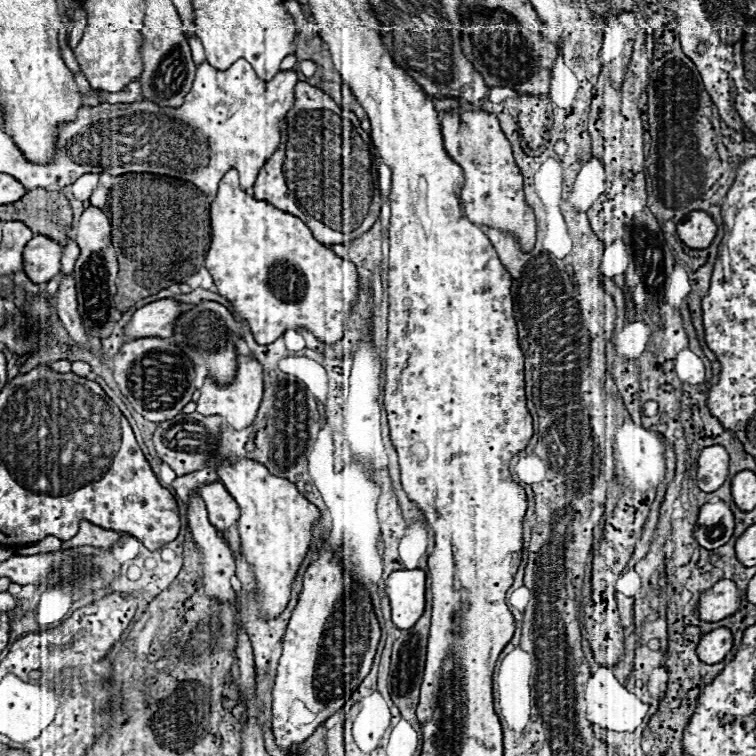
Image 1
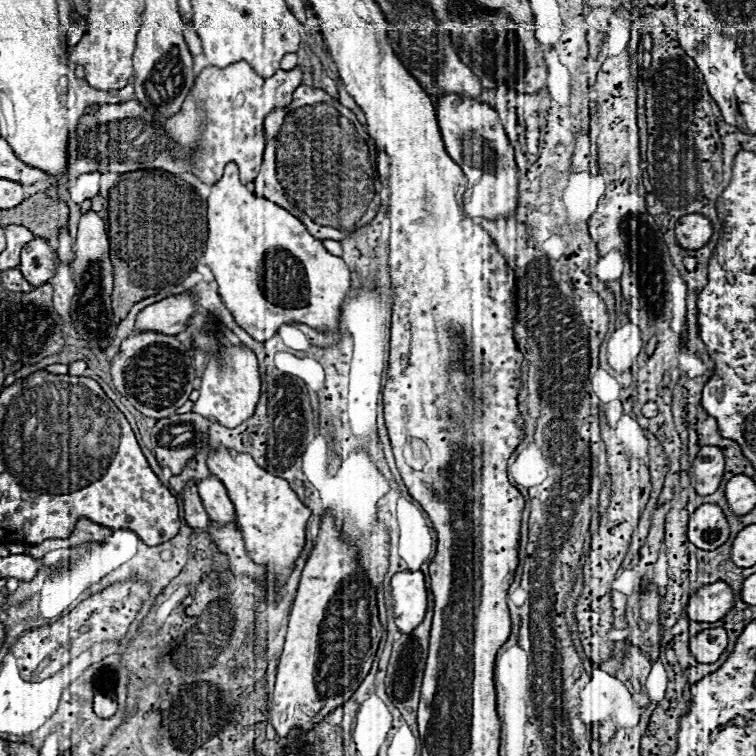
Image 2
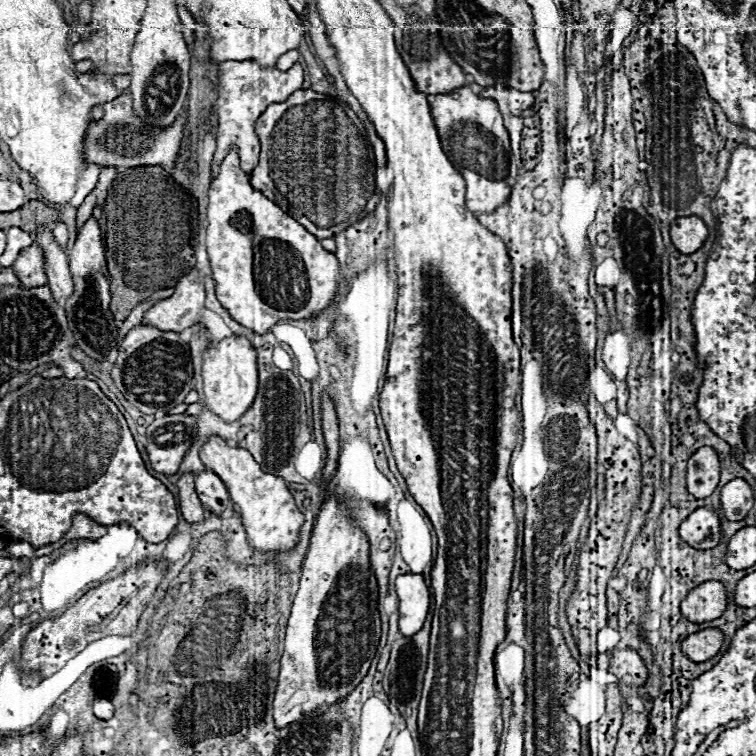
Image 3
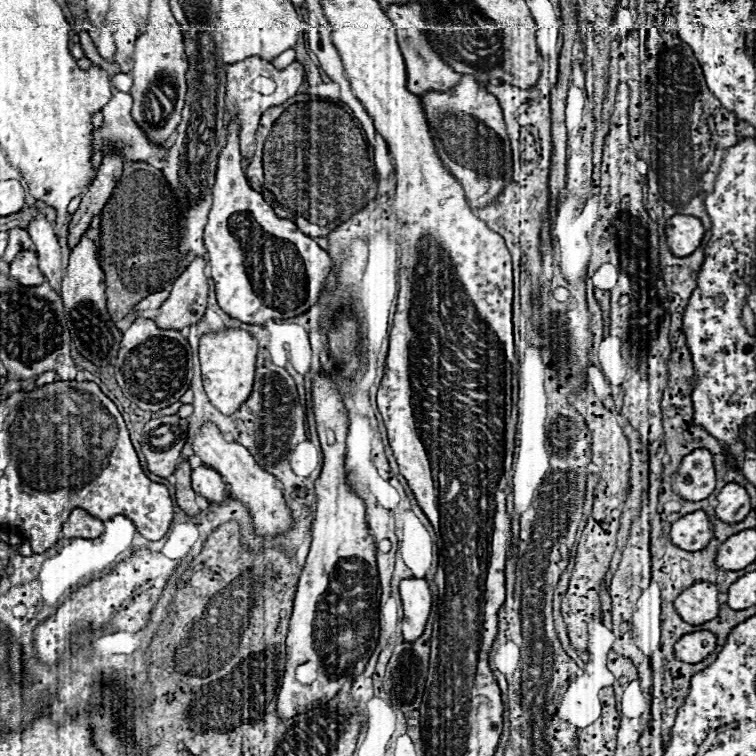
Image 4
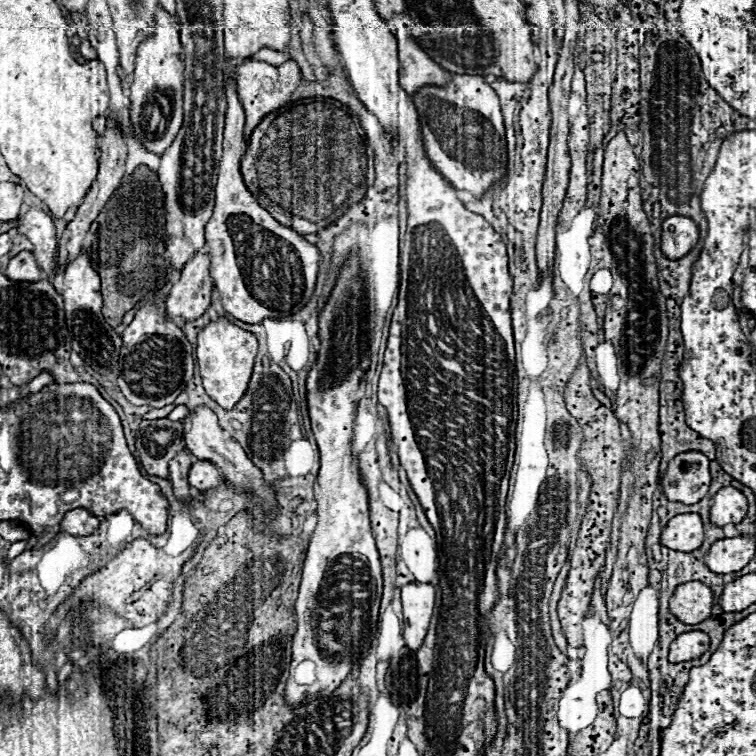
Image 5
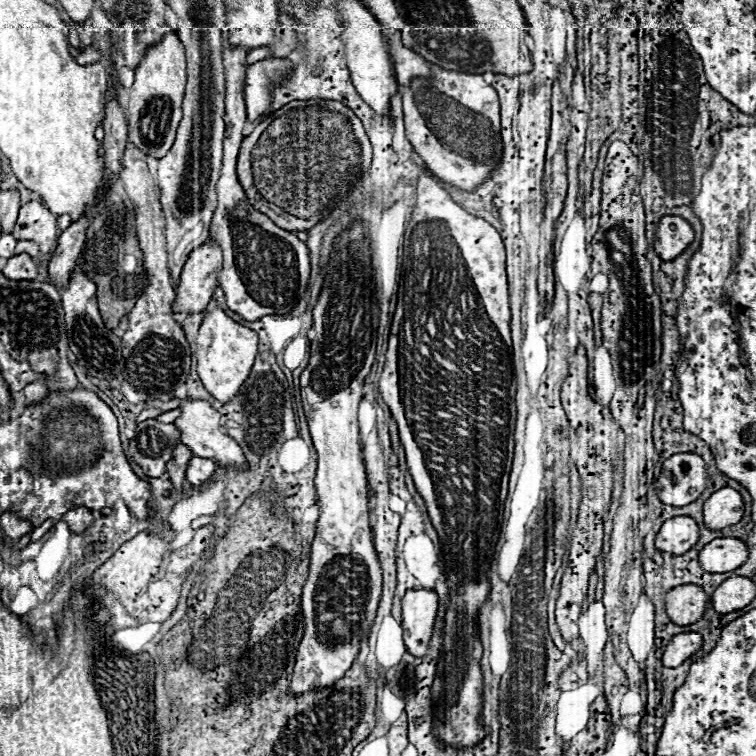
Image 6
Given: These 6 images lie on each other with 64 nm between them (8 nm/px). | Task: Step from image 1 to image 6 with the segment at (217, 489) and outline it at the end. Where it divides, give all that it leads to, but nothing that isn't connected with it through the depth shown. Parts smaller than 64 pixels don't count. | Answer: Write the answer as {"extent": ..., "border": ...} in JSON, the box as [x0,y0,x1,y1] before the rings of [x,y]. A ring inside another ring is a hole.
{"extent":[186,456,216,486],"border":[[[192,456],[188,462],[188,468],[186,468],[186,480],[194,486],[200,486],[214,474],[214,470],[216,470],[214,460],[204,460],[204,458]]]}

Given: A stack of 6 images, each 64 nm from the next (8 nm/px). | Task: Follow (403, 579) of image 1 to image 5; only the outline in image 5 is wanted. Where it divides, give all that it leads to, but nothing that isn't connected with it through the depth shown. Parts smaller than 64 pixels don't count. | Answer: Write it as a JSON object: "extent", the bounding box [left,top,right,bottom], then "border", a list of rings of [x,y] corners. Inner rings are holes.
{"extent":[402,584,434,650],"border":[[[406,584],[402,588],[402,608],[404,608],[404,640],[410,650],[420,650],[432,610],[434,610],[434,586],[430,584]]]}

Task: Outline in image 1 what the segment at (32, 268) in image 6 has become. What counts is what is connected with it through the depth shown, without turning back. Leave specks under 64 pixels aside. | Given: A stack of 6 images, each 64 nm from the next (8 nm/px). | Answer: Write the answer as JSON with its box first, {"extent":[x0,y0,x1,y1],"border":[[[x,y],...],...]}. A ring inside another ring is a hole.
{"extent":[24,236,62,284],"border":[[[34,236],[24,248],[24,272],[34,284],[46,284],[60,274],[62,248],[46,236]]]}

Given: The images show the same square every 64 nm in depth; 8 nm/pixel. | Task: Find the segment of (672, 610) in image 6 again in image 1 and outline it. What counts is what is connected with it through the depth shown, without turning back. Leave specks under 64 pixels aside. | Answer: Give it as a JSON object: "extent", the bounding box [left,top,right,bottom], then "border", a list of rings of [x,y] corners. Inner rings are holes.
{"extent":[696,580,740,622],"border":[[[720,580],[700,594],[696,614],[704,622],[718,622],[740,608],[740,594],[732,580]]]}

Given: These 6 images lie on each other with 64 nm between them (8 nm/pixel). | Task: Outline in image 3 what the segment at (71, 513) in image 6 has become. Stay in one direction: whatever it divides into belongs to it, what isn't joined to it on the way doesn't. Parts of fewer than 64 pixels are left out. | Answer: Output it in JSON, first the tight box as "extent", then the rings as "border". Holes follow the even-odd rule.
{"extent":[64,514,107,541],"border":[[[76,514],[72,520],[72,528],[64,534],[65,541],[73,541],[79,539],[98,540],[107,533],[107,527],[98,522],[94,522],[92,518],[84,516],[84,514]]]}

